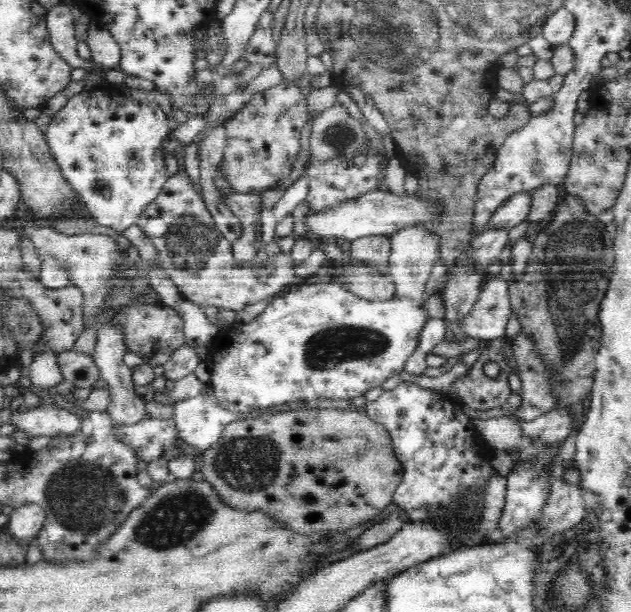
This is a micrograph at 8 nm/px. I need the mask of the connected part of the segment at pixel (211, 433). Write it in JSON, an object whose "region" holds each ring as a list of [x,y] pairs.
{"region":[[[205,386],[196,398],[178,401],[173,405],[173,420],[177,425],[179,438],[204,451],[220,439],[223,429],[233,420],[243,420],[247,415],[233,413],[219,407],[213,388]]]}

